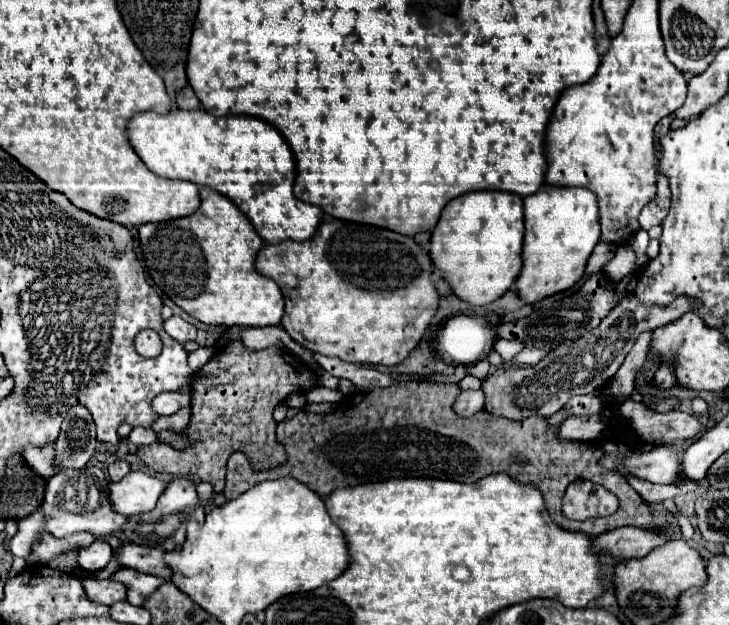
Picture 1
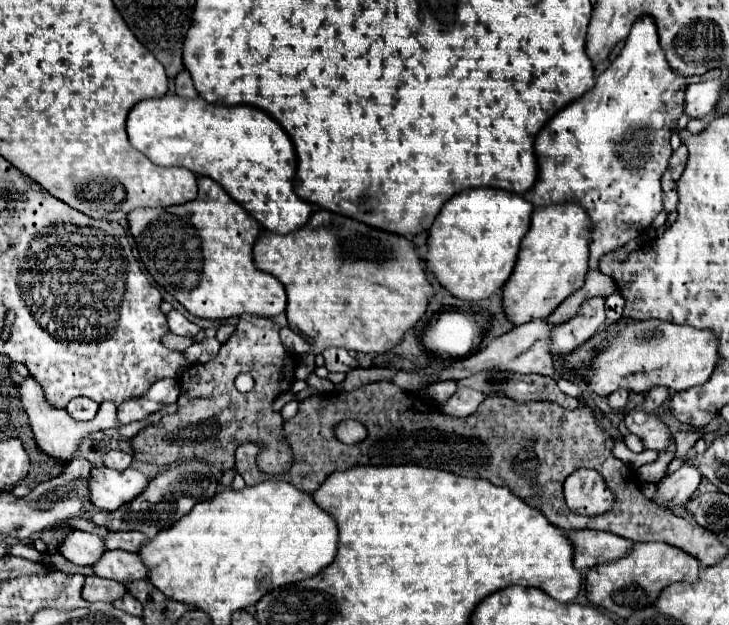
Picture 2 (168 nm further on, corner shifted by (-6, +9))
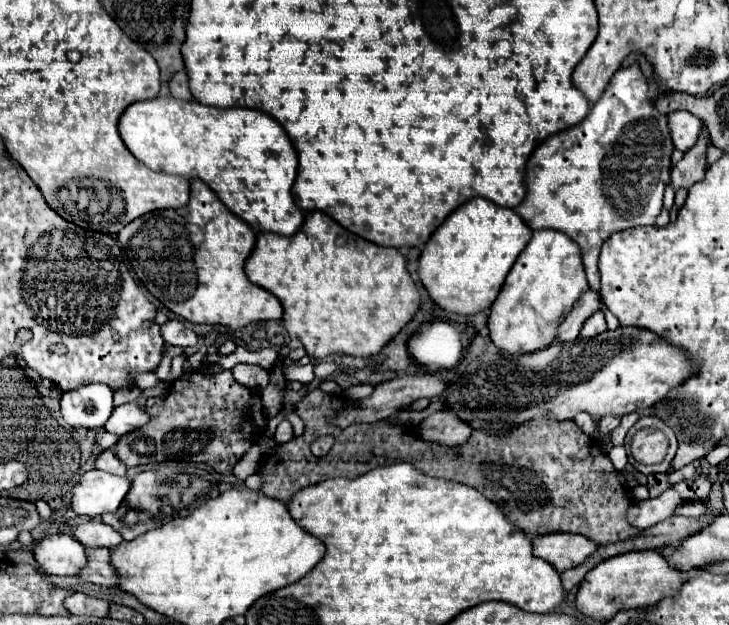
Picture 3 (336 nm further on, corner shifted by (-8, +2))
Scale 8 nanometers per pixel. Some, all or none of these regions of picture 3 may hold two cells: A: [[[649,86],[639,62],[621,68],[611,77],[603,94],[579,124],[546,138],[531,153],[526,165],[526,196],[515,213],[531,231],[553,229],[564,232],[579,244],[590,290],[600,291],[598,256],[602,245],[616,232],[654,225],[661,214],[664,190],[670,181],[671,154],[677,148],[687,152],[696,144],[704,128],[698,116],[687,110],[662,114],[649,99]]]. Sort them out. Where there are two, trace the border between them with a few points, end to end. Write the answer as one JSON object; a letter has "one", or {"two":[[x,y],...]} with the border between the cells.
{"A":{"two":[[670,115],[669,130],[672,144],[675,148]]}}

